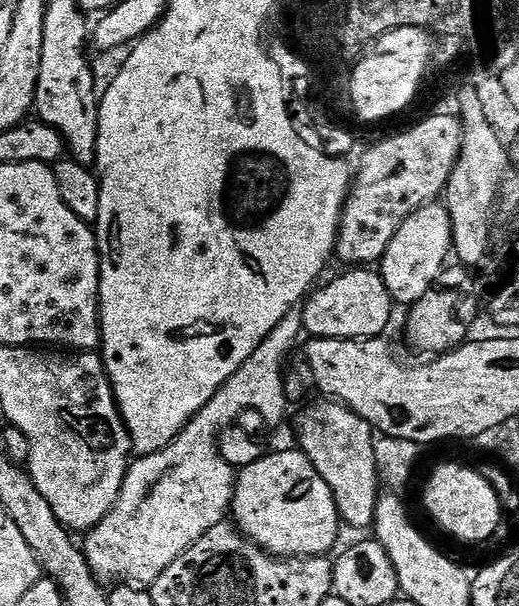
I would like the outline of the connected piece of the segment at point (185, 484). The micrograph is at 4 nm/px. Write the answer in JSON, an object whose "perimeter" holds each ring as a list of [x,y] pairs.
{"perimeter":[[[291,308],[284,320],[280,320],[280,324],[276,324],[276,328],[272,328],[272,332],[264,336],[256,352],[252,352],[252,356],[248,356],[248,360],[244,360],[244,364],[240,364],[240,368],[236,368],[232,376],[228,376],[228,380],[215,392],[212,400],[208,400],[208,404],[204,404],[204,408],[200,408],[200,412],[192,416],[192,420],[164,449],[135,457],[131,461],[116,504],[110,509],[108,516],[104,516],[104,520],[100,520],[100,524],[93,526],[85,535],[84,553],[95,578],[106,584],[154,582],[160,572],[164,572],[164,568],[168,568],[168,564],[176,560],[176,556],[196,544],[196,540],[200,540],[204,532],[216,528],[216,524],[223,522],[231,513],[236,471],[228,464],[228,460],[224,460],[224,456],[220,456],[220,432],[235,425],[242,411],[247,408],[287,405],[282,365],[285,364],[286,357],[293,352],[298,337],[303,337],[303,334],[301,309]]]}

